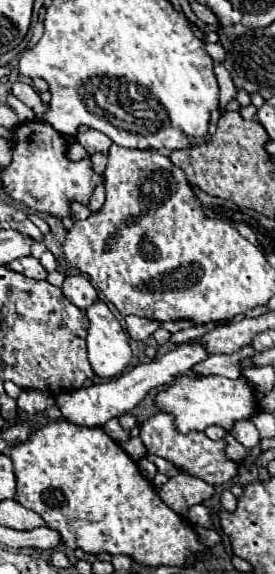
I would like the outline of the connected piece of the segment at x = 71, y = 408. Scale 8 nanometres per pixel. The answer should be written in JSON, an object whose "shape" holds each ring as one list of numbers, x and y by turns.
{"shape":[[180,344,174,350,170,350,168,354,160,356,152,362,138,364,130,372,118,376,116,380,102,382,102,384,96,384,96,386,90,386,90,388,78,388,78,390,72,390,72,392,62,392,54,400,56,400,56,406,60,408,62,418,66,422,72,422,76,426,90,426,90,428,104,426,110,418,128,414,152,388,168,384,174,378,186,374,188,370,192,370,194,364,202,362,206,356,208,356,208,352,206,352,204,344]]}

